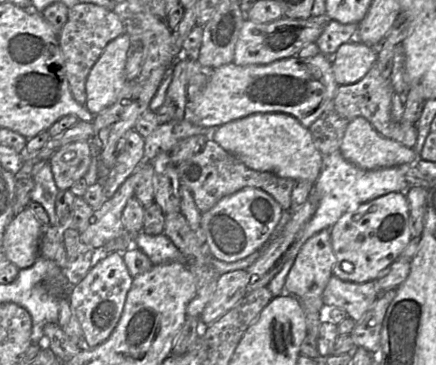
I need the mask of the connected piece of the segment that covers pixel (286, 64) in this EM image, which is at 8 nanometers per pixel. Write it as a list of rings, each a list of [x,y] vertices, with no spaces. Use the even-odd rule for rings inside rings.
[[[320,52],[309,58],[295,55],[264,65],[239,66],[231,62],[213,69],[212,77],[203,90],[187,101],[185,119],[200,127],[217,129],[228,122],[256,113],[284,113],[295,117],[304,127],[309,128],[333,99],[338,86],[334,78],[332,57]]]

